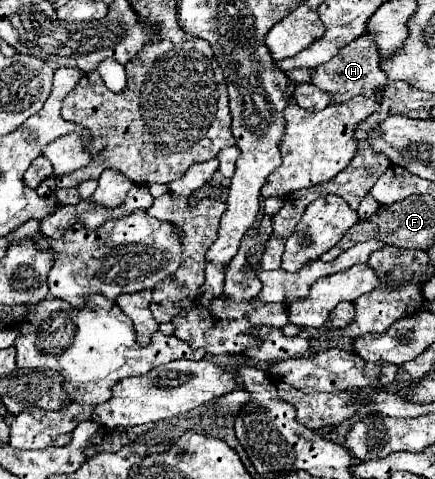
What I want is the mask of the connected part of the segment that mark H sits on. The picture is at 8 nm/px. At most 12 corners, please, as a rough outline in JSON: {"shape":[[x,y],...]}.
{"shape":[[373,34],[317,66],[313,84],[333,104],[375,98],[385,84]]}

